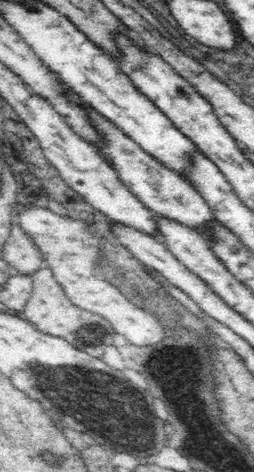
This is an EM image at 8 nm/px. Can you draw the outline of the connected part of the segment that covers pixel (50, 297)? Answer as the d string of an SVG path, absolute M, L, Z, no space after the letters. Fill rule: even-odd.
M39 269L31 274L33 281L33 292L25 304L25 308L19 314L22 318L35 325L37 329L45 334L61 337L68 340L73 347L94 357L101 357L104 350L111 343L111 336L116 334L115 328L107 319L83 310L74 305L63 291L63 287L53 277L51 269Z

